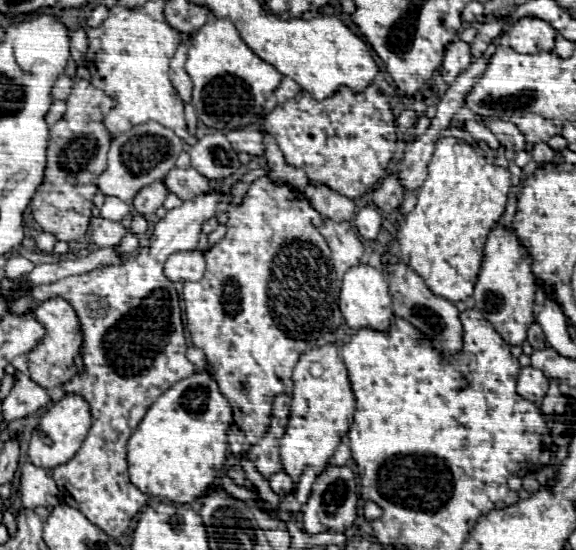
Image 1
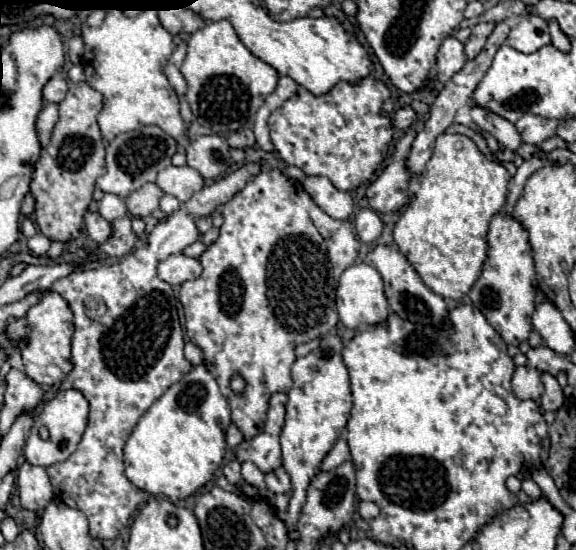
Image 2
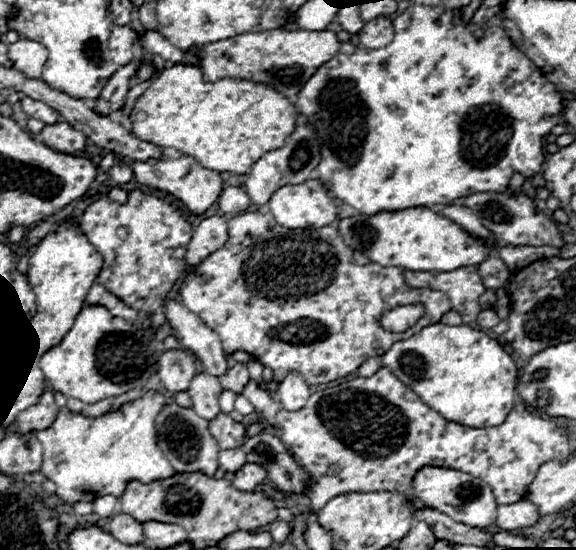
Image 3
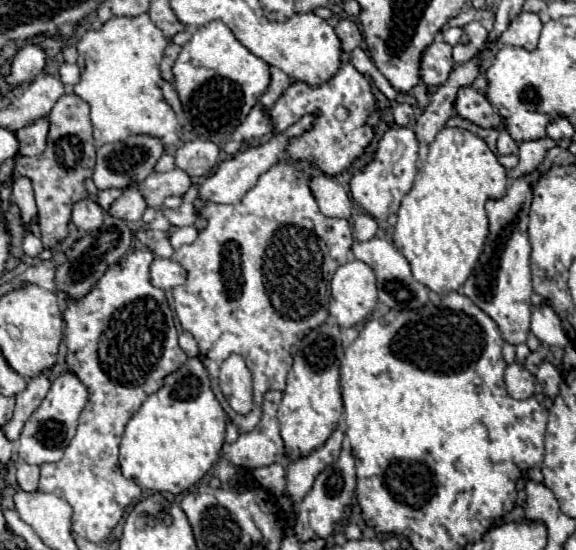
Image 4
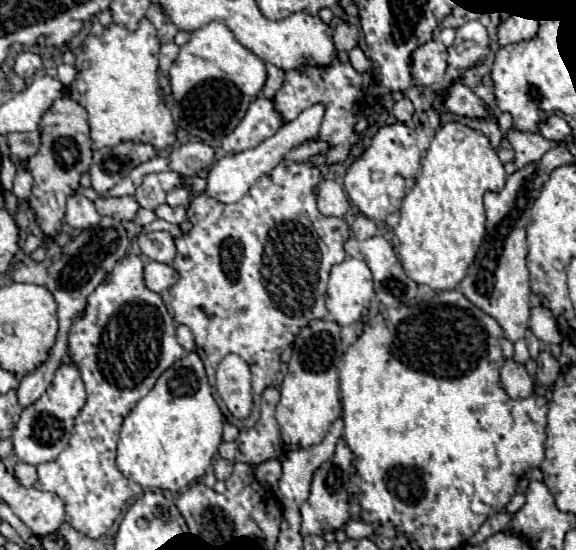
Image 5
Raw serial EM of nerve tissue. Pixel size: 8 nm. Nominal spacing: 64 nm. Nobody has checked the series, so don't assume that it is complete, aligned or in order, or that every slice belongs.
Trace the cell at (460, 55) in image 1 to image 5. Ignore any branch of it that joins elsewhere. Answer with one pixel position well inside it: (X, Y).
(428, 64)

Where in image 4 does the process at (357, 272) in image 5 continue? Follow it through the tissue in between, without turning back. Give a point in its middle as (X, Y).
(353, 293)

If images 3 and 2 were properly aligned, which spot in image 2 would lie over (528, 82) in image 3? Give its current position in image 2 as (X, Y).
(461, 530)

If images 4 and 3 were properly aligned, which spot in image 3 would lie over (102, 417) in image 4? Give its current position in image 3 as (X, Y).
(444, 449)

